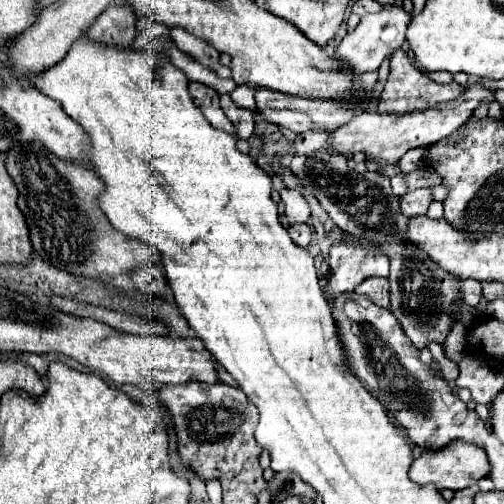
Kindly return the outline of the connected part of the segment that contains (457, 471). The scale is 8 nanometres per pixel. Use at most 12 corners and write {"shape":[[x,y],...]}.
{"shape":[[472,442],[422,450],[416,484],[462,490],[488,476],[486,450]]}

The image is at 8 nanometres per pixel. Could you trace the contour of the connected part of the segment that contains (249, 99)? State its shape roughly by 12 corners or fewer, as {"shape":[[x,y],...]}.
{"shape":[[236,86],[230,94],[240,108],[254,110],[254,88]]}

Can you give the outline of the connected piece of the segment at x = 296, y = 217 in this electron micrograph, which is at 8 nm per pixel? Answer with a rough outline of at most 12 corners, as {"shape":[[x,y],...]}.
{"shape":[[282,188],[286,218],[302,224],[310,206],[298,190]]}

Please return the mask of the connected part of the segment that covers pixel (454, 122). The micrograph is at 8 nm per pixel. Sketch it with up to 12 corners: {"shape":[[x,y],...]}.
{"shape":[[494,92],[458,100],[404,116],[368,110],[338,130],[306,130],[294,156],[364,152],[396,164],[460,128]]}

